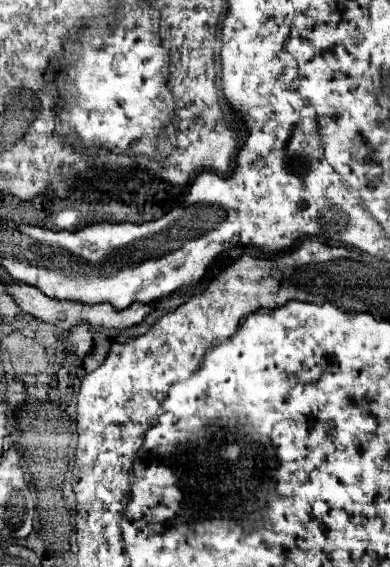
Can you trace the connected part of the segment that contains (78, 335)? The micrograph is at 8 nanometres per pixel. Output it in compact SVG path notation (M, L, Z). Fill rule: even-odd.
M78 324L76 328L72 328L68 336L68 348L78 356L84 356L92 350L92 336L88 330L88 324Z

